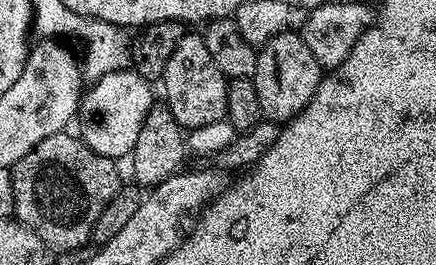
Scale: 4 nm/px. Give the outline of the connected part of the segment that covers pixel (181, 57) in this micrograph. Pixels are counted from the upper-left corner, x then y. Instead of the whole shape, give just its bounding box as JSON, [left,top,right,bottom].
[161,32,228,130]

